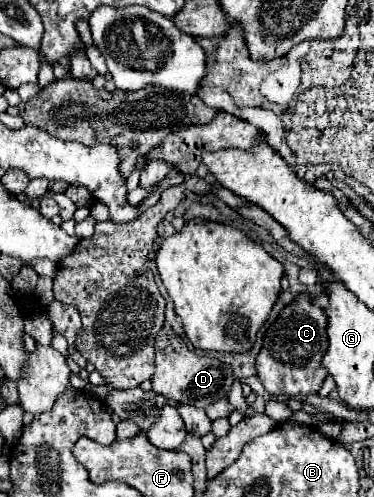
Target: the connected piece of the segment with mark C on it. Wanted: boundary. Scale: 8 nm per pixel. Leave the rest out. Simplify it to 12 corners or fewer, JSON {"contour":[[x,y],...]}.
{"contour":[[299,293],[265,331],[271,395],[319,393],[327,315]]}

